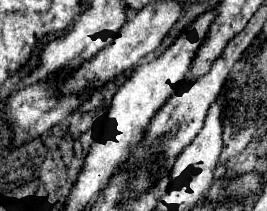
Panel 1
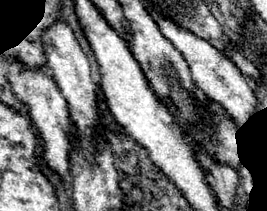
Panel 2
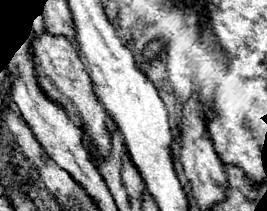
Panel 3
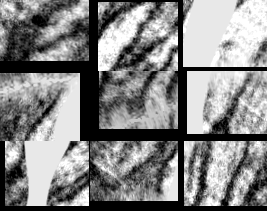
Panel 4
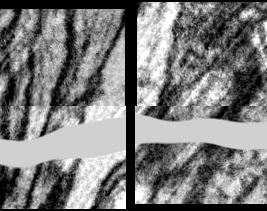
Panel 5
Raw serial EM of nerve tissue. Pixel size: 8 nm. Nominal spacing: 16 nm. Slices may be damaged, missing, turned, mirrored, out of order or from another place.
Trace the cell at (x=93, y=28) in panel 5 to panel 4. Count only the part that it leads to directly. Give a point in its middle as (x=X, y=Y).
(x=261, y=113)

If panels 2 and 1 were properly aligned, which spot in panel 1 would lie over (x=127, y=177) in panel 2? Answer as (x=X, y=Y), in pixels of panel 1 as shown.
(x=65, y=128)

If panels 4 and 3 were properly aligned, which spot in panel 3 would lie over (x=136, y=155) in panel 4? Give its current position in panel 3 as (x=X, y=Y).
(x=177, y=67)

